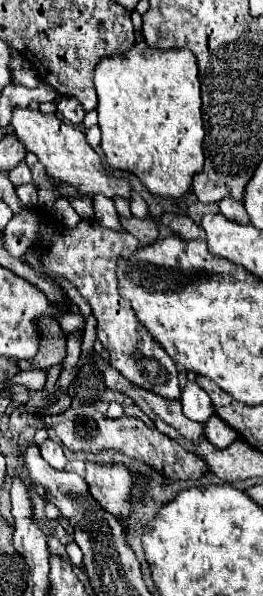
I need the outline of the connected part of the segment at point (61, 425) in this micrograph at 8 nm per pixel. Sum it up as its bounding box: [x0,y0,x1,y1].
[46,406,208,480]

